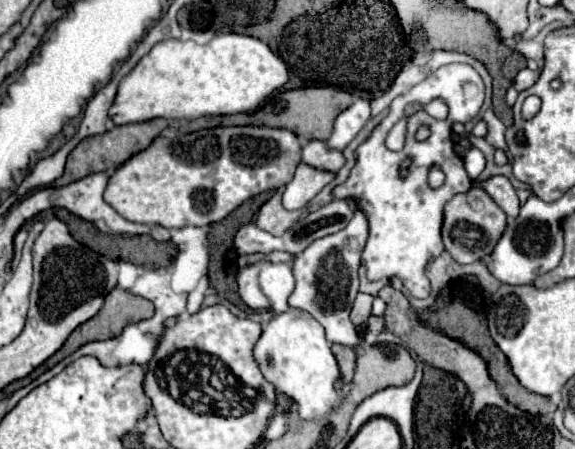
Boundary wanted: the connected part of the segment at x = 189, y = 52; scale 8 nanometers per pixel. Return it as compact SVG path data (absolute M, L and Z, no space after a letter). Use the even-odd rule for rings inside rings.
M181 28L181 37L169 37L164 39L161 43L157 43L119 83L119 89L117 89L117 95L115 95L115 101L113 101L113 107L109 109L109 115L111 119L115 121L115 125L127 125L127 123L141 123L141 121L149 121L149 119L155 119L155 117L165 117L165 119L197 119L197 117L205 117L205 115L231 115L231 113L251 113L251 111L257 110L262 103L279 87L283 87L289 79L289 71L287 71L287 65L277 57L273 55L273 51L269 49L267 43L263 43L261 39L257 37L251 37L251 35L245 35L241 33L212 33L205 35L203 30Z

